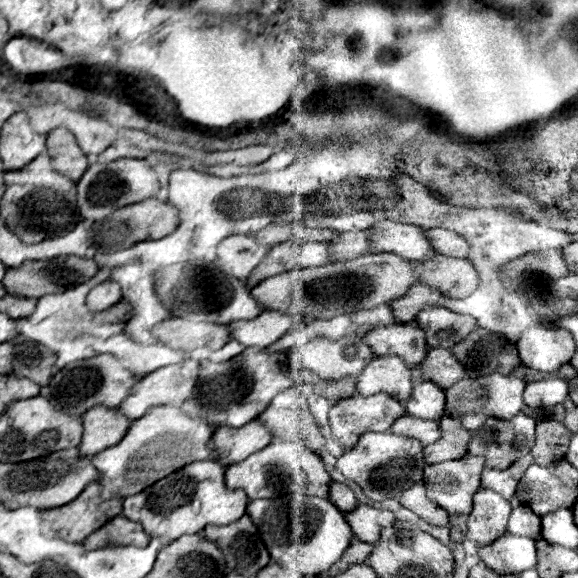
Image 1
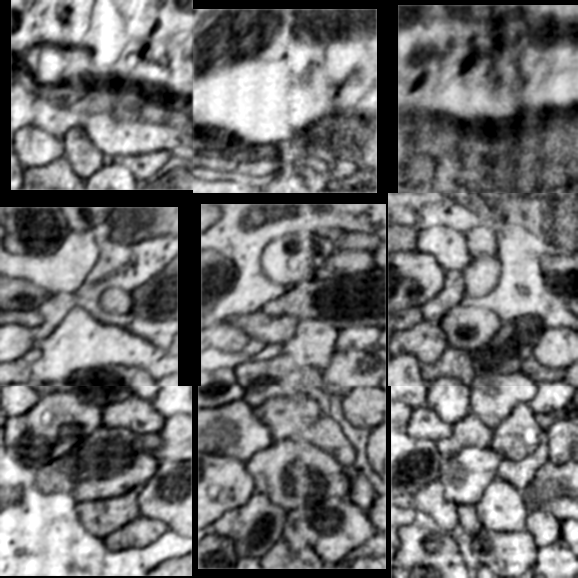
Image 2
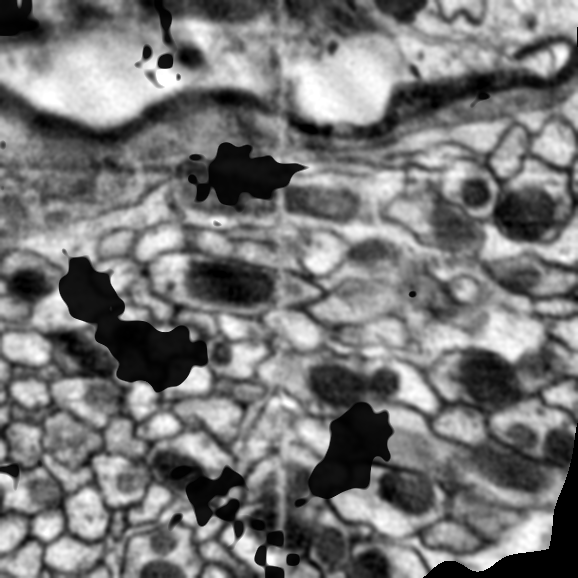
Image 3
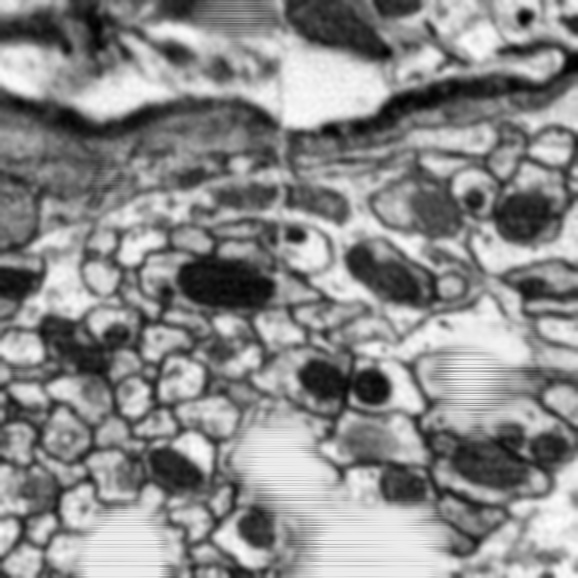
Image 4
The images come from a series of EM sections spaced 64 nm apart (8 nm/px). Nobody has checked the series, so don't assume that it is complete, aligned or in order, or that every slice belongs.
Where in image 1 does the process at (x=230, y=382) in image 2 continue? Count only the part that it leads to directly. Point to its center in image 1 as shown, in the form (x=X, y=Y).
(x=170, y=386)

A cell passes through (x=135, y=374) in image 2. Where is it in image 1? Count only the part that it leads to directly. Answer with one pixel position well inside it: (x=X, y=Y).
(x=101, y=381)

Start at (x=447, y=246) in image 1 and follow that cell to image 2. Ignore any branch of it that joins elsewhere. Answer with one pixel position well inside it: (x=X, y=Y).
(x=482, y=242)

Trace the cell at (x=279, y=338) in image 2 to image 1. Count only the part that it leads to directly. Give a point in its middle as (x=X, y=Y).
(x=199, y=291)

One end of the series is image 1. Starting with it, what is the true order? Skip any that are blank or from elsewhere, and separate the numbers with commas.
1, 3, 4, 2

